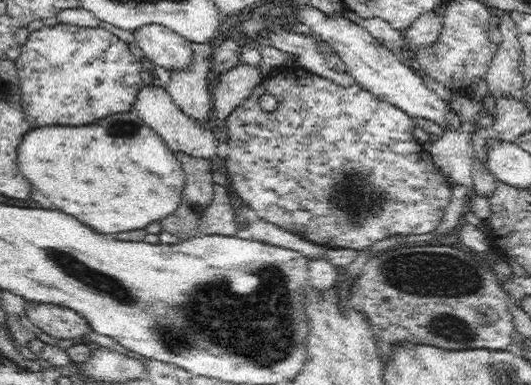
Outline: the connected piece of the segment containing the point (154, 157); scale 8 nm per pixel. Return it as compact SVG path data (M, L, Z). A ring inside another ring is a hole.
M130 109L80 127L39 127L25 135L19 169L55 207L101 233L144 229L179 207L185 172L175 151Z

